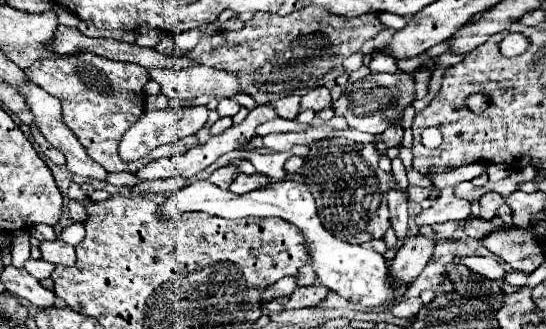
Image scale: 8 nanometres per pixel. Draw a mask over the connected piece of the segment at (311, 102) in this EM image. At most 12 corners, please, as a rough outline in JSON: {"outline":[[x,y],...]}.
{"outline":[[312,89],[302,97],[300,111],[322,111],[332,103],[330,91]]}

